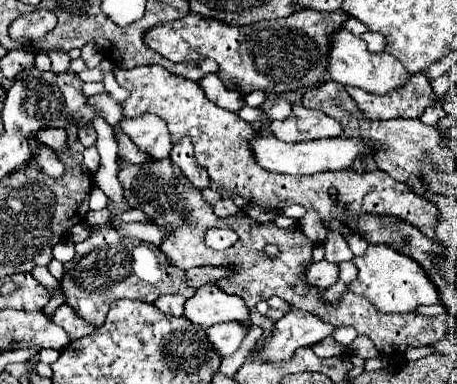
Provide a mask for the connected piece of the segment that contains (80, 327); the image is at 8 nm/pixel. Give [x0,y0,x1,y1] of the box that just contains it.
[51,305,95,341]

